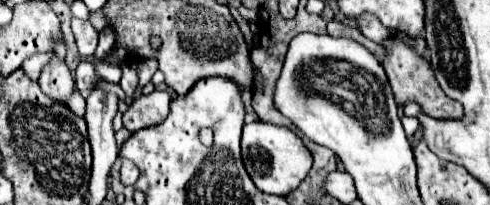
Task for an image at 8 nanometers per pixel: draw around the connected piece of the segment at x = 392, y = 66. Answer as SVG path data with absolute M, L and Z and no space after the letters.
M389 36L381 46L387 52L381 66L385 68L385 74L389 78L389 84L395 94L397 104L405 104L407 100L413 100L413 102L421 104L421 108L427 116L441 118L441 120L463 116L463 106L457 100L451 100L449 96L445 96L445 92L439 88L439 84L435 80L435 74L433 74L429 62L423 56L419 56L413 50L413 46L409 46L401 36Z

